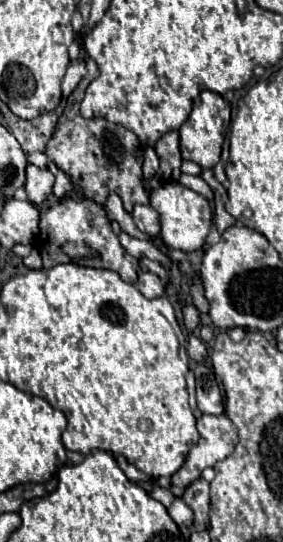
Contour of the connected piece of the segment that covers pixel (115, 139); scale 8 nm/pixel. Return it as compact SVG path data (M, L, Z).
M86 59L86 69L88 73L82 77L74 93L68 97L66 109L58 117L54 135L46 145L46 155L70 177L72 183L76 183L82 189L84 197L96 201L98 205L106 205L108 195L116 193L122 199L124 209L132 213L134 205L148 203L148 191L142 185L144 149L130 129L110 123L106 119L84 119L80 115L80 101L84 97L84 91L88 83L94 77L98 77L98 65L94 59Z

